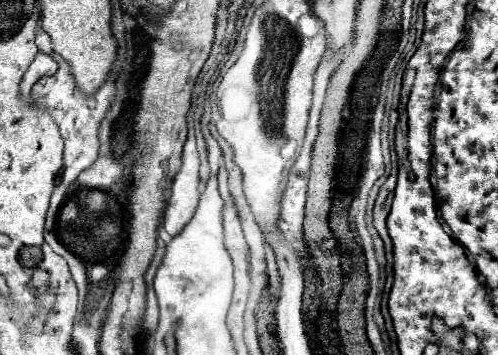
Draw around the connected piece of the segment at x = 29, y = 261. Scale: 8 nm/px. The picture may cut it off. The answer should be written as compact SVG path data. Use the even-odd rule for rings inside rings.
M21 248L19 250L19 260L21 260L21 266L25 268L37 268L37 264L41 262L41 248Z

